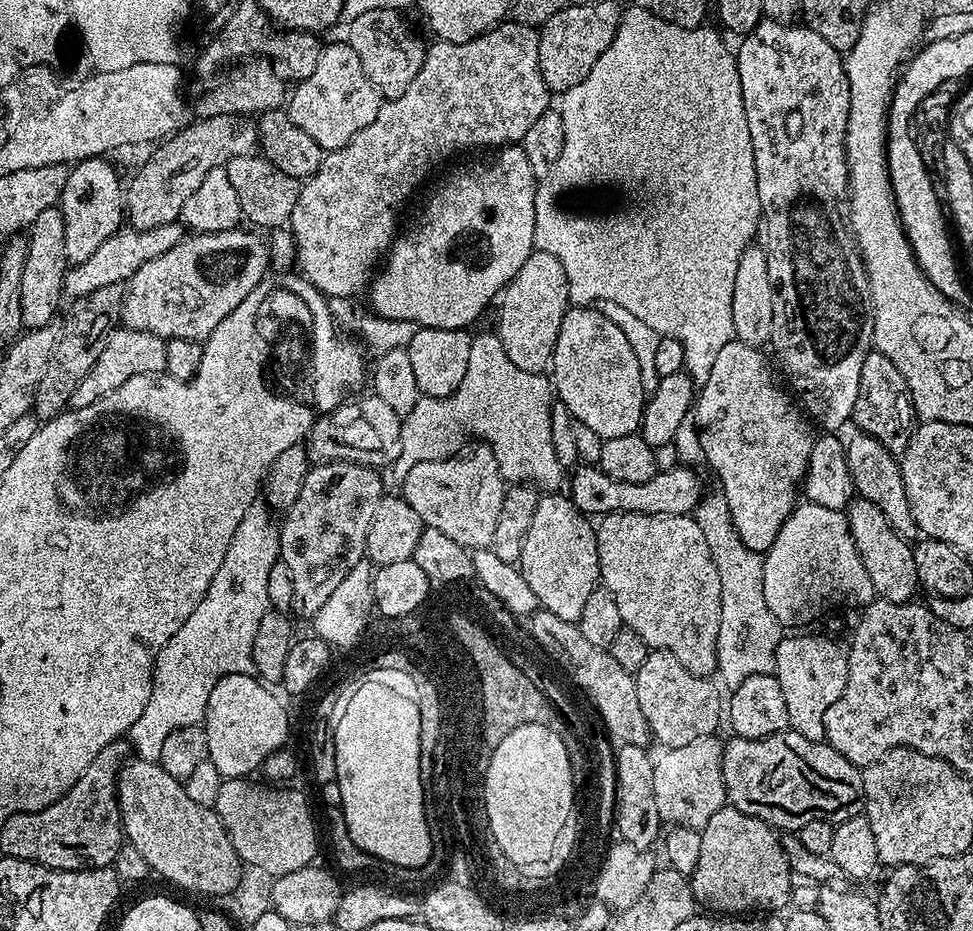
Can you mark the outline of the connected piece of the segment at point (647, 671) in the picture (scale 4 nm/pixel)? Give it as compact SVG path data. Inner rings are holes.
M649 651L646 662L642 662L642 666L638 666L634 675L638 690L638 703L640 703L642 715L646 718L652 731L653 741L657 745L660 743L660 746L664 748L686 746L697 738L713 735L717 731L716 727L722 724L721 689L715 683L712 685L713 681L709 677L690 674L690 670L686 670L686 666L682 666L682 662L678 662L678 658L674 658L674 654Z

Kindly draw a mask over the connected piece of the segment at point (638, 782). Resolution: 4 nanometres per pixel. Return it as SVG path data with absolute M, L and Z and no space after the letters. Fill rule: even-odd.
M620 744L615 749L615 769L616 769L616 802L615 802L615 823L614 832L623 843L642 848L651 849L652 843L659 841L662 836L662 821L658 814L658 806L654 802L654 760L648 748L639 748L629 744Z

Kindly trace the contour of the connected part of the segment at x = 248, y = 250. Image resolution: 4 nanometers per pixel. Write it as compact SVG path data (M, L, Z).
M243 227L231 228L225 232L198 232L185 235L166 254L158 254L158 258L146 262L146 266L133 274L131 280L127 281L124 290L124 301L122 302L122 314L120 324L125 328L134 330L146 330L155 336L161 336L165 341L174 338L190 338L201 342L208 339L208 335L265 279L264 270L270 266L270 248L255 231L244 232Z

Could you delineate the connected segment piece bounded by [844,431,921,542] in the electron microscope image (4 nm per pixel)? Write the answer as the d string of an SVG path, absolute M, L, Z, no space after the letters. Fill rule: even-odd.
M857 431L856 436L847 437L844 449L846 462L850 466L850 478L854 478L856 496L866 502L874 502L882 514L886 514L886 522L894 526L894 530L904 540L915 541L921 535L920 527L914 522L914 514L910 514L910 501L906 499L906 486L902 482L902 470L899 459L878 438Z

